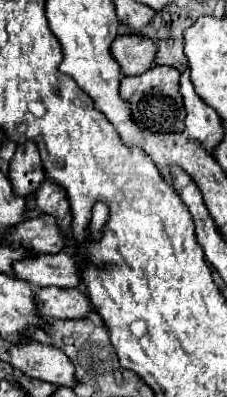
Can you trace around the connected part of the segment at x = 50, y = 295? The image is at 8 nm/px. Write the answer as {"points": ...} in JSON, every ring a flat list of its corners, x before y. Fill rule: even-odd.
{"points":[[42,288,36,304,44,318,86,318,94,312,90,298,80,288]]}

